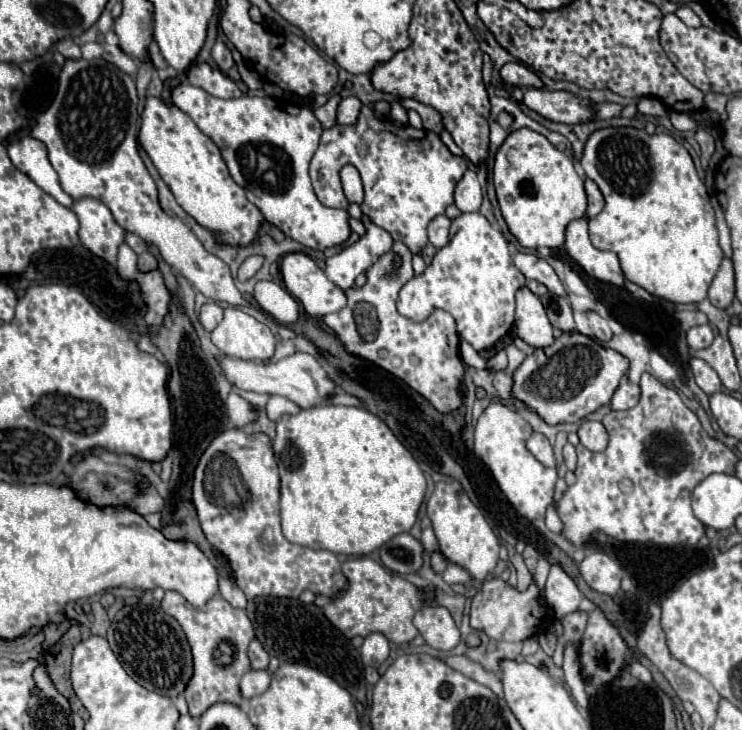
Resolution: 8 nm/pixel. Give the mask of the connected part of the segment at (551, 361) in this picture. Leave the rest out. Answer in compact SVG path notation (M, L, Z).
M570 331L562 333L562 337L554 341L554 345L544 347L542 359L532 353L522 361L522 365L512 375L512 397L528 405L548 425L578 423L598 407L608 405L612 393L626 373L626 357L620 357L620 353L616 353L614 349L606 349L578 331Z

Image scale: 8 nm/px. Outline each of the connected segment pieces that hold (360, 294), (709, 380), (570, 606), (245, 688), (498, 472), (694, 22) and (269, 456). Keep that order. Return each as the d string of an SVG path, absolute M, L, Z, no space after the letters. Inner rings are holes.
M396 241L392 251L384 253L378 263L368 267L368 281L362 289L348 289L348 305L332 315L322 317L322 321L336 331L348 353L376 363L378 367L390 371L392 375L406 381L412 389L424 395L440 413L450 413L460 407L462 391L460 381L464 379L464 363L458 351L456 323L450 313L434 309L426 321L412 321L398 313L396 299L398 291L414 277L412 253L410 249ZM394 255L402 257L402 265L394 275Z
M690 359L690 369L694 373L694 381L696 385L706 393L706 395L714 395L718 391L722 391L722 383L716 375L716 371L702 359Z
M552 565L552 569L550 569L550 575L548 575L548 581L544 587L544 595L546 595L546 603L552 609L556 619L578 611L580 601L582 601L582 593L578 591L576 583L558 565Z
M248 671L242 677L242 697L244 699L252 699L260 693L264 693L270 687L270 673L268 671Z
M490 403L490 407L478 417L474 429L474 455L490 469L494 481L514 509L528 521L542 519L548 505L552 503L556 469L544 467L528 449L526 441L532 435L532 427L514 411L500 403Z
M680 7L680 9L676 11L676 15L678 15L688 27L700 27L700 19L698 19L698 15L696 15L690 7Z
M238 427L220 433L196 465L192 497L206 539L228 559L234 581L248 599L260 595L296 599L304 589L330 597L344 587L346 577L332 551L294 545L282 535L280 475L266 433L248 435Z

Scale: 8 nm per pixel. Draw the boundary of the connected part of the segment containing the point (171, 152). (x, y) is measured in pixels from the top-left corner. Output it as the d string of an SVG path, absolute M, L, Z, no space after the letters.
M156 97L146 99L140 121L138 143L152 159L160 177L168 183L182 209L200 225L212 229L220 241L230 245L248 245L258 235L264 217L260 209L248 201L244 189L228 177L228 169L216 145L200 133L196 123L184 111L178 107L166 107L164 101Z

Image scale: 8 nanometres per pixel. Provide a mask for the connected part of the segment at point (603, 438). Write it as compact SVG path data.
M584 421L578 429L578 437L590 451L604 451L608 445L608 433L600 421Z

